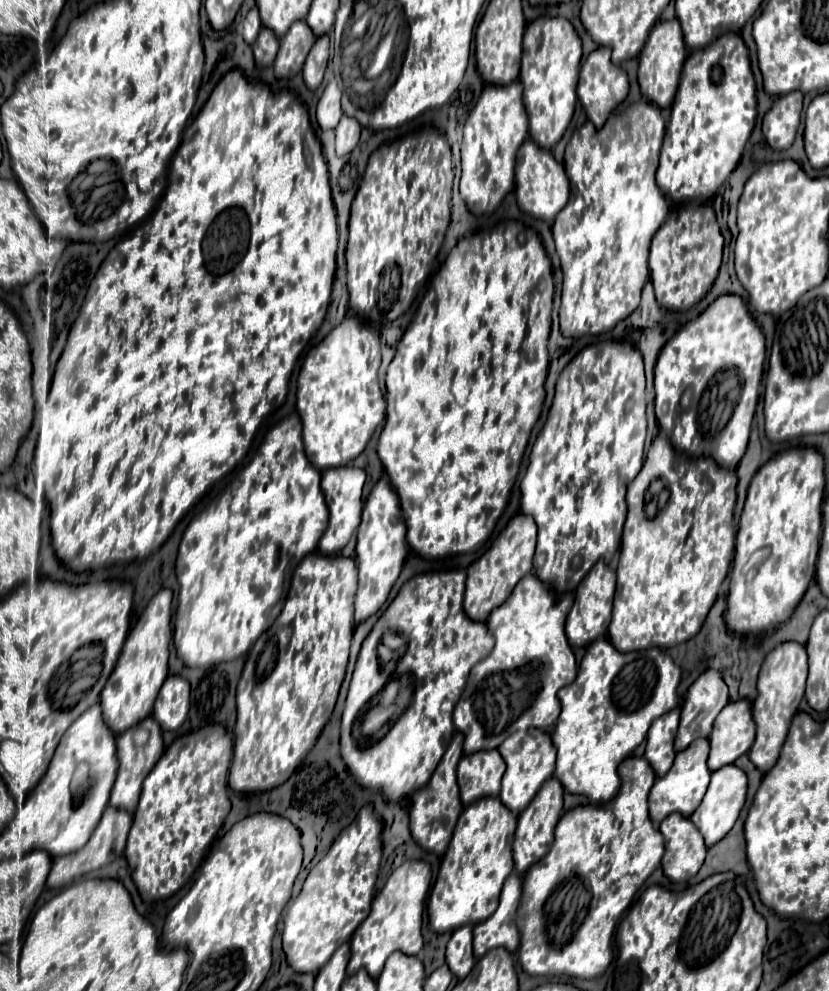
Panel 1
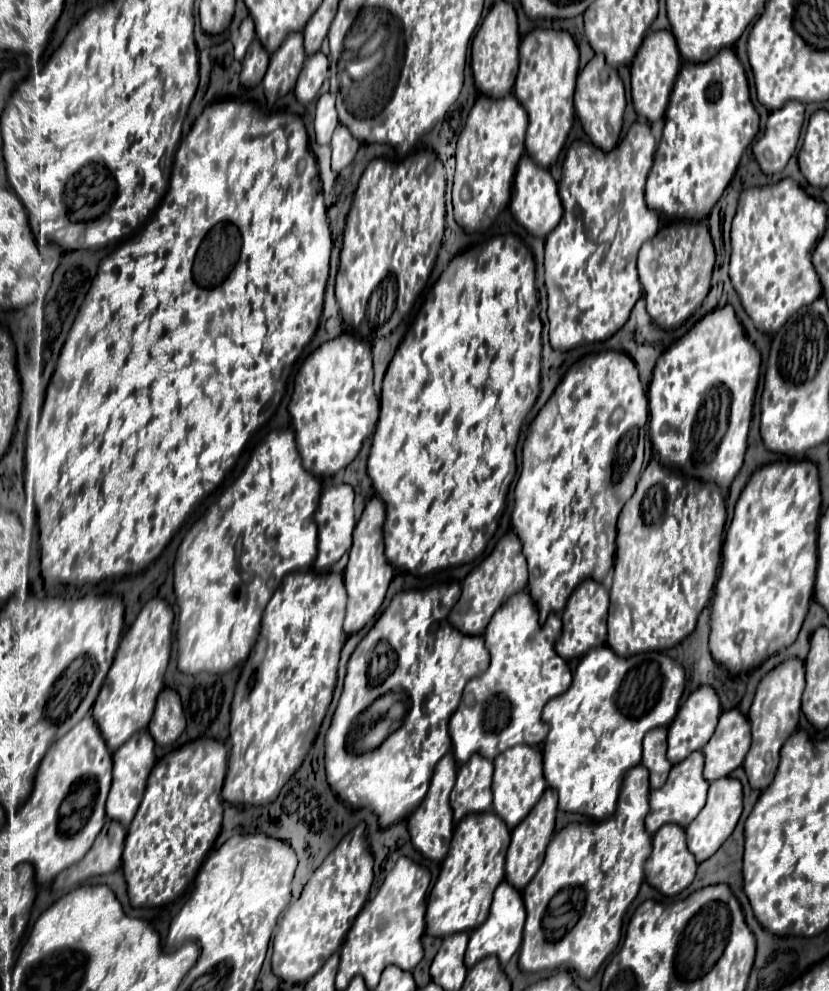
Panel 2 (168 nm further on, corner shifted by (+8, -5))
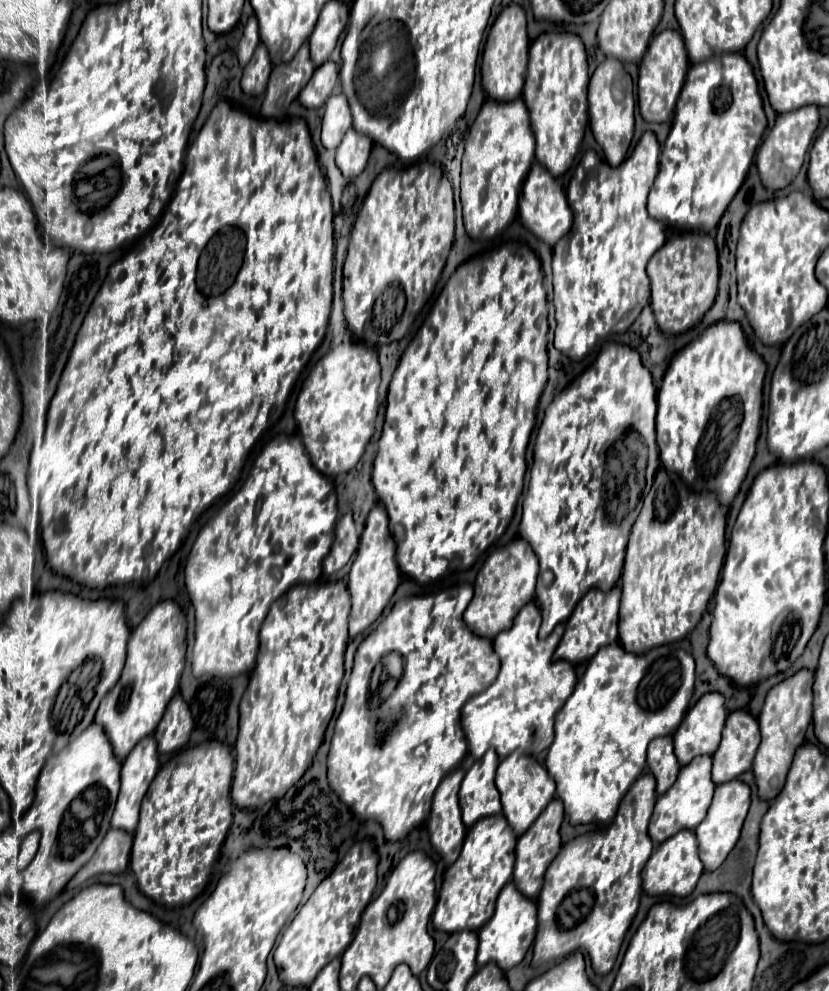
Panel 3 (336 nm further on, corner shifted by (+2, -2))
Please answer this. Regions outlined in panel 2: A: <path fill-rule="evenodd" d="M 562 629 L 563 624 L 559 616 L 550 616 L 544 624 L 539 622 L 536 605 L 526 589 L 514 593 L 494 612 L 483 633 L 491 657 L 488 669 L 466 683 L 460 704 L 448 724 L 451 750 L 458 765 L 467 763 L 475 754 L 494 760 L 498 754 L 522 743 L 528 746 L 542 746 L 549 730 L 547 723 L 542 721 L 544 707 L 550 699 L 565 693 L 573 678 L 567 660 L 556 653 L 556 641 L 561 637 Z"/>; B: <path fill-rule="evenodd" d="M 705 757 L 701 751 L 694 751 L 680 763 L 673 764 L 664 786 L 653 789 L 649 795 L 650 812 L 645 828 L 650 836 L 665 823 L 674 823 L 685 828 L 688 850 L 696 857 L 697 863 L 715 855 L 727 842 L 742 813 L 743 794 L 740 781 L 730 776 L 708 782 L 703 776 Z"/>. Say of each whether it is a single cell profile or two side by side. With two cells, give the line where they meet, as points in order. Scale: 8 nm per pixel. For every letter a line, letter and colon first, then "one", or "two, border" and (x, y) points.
A: one
B: two, border (709, 782), (703, 807), (685, 828)

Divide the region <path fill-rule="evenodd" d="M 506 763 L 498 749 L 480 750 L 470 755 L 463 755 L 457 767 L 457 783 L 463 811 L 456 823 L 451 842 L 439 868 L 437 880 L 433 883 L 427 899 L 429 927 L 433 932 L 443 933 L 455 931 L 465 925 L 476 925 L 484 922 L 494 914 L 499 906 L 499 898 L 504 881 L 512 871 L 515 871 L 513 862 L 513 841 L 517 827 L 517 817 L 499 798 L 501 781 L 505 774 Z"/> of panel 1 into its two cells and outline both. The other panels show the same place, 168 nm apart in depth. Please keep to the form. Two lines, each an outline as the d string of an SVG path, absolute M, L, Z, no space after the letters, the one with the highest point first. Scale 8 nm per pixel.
M498 749L463 755L457 767L457 783L463 807L480 798L499 797L506 763Z
M499 797L480 798L471 805L463 807L459 821L456 823L451 842L439 868L437 880L433 883L427 899L429 927L433 932L455 931L465 925L476 925L484 922L494 914L499 906L499 898L504 881L512 871L513 841L517 827L517 817L500 800Z

